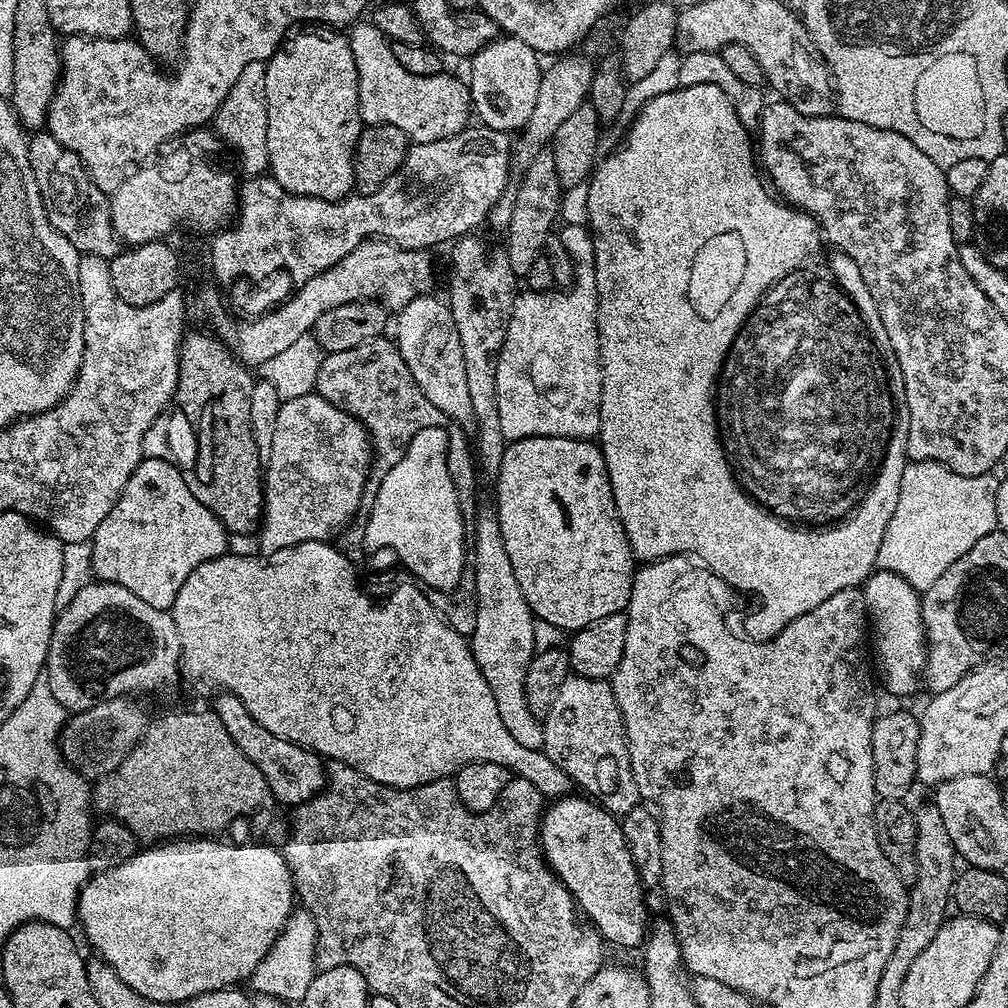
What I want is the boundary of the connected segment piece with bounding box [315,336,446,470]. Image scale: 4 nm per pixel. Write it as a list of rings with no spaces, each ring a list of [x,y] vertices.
[[[376,336],[351,350],[327,353],[318,370],[315,391],[361,420],[376,451],[375,467],[380,470],[392,468],[402,460],[414,434],[424,428],[443,425],[446,420],[442,410],[438,410],[438,406],[422,394],[420,384],[414,382],[414,374],[410,374],[395,343],[384,336]]]

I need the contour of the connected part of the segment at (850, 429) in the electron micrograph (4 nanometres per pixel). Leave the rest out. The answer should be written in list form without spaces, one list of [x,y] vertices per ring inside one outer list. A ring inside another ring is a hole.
[[[789,278],[773,284],[770,291],[764,293],[752,315],[744,321],[744,327],[732,344],[722,369],[723,379],[728,379],[728,404],[726,411],[736,416],[736,424],[732,428],[730,444],[736,447],[736,453],[731,453],[730,460],[734,465],[734,475],[741,485],[750,493],[751,499],[768,509],[774,516],[789,522],[799,522],[804,526],[828,526],[839,522],[851,513],[860,503],[868,485],[872,483],[880,464],[884,460],[884,451],[892,436],[894,405],[892,390],[888,386],[888,375],[884,373],[884,365],[864,326],[860,311],[852,304],[852,299],[840,291],[831,279],[828,280],[796,280]]]

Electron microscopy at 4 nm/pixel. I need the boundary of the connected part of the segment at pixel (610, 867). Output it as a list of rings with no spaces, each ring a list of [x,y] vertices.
[[[569,794],[555,801],[545,811],[540,829],[544,858],[556,877],[568,887],[579,911],[593,920],[595,931],[609,945],[639,949],[648,934],[650,915],[644,905],[646,889],[630,858],[621,821],[599,803],[576,795]]]

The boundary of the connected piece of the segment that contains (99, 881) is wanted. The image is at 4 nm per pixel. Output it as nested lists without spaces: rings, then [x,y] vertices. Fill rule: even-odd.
[[[173,838],[155,846],[144,846],[135,852],[129,860],[113,868],[97,871],[88,883],[80,889],[80,907],[78,909],[79,927],[84,927],[84,936],[92,943],[92,948],[99,959],[116,971],[118,978],[126,982],[132,990],[138,990],[144,998],[156,1002],[166,1002],[175,1006],[178,1002],[194,998],[198,994],[206,994],[214,990],[222,990],[229,986],[239,985],[239,980],[247,981],[252,972],[266,958],[266,954],[280,937],[280,931],[288,924],[293,914],[294,883],[292,872],[284,860],[284,853],[279,847],[267,842],[260,844],[223,844],[220,838]]]

